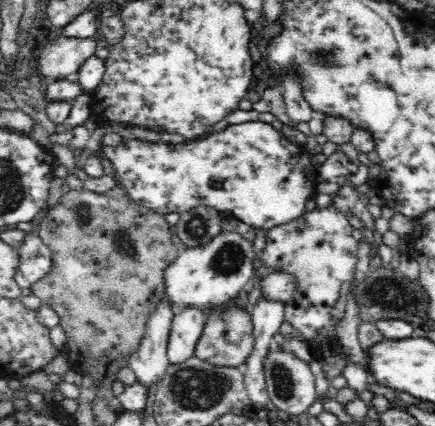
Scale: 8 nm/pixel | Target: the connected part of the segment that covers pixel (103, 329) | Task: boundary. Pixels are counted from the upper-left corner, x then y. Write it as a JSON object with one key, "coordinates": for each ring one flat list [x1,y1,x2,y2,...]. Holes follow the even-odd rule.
{"coordinates":[[117,184,114,190,106,192,106,194,94,194,89,190,84,191,70,191,67,195,64,195,60,199,60,203,51,208,48,212,48,219,44,223,40,223,42,230,39,231,42,238,42,242,46,243,51,250,52,257,52,270,46,278,42,278,40,282,31,286,32,294,38,296,41,302,46,306,49,306,54,312,58,313,62,330,66,334,65,353,67,359,71,363,71,370,76,372,80,376,88,376,92,365,100,364,108,366,108,362,116,362,114,364,114,382,117,381,116,372,119,372,123,368,129,367,129,356,137,349,138,343,141,341,143,331,145,330,146,323,150,320,150,314,156,312,158,304,165,298,164,294,164,271,168,268,176,258,178,258,178,249,172,245,172,236,169,232,169,224,165,220,165,216,162,213,158,213,154,210,150,210,140,206,138,203,134,203,131,197,127,193,127,190,123,185],[110,280,110,282,118,282,118,286,122,286,122,290,118,290,114,286,114,290,104,290,104,282],[124,294,128,294,128,298,134,298,138,300,136,304,124,304,122,298,126,298]]}

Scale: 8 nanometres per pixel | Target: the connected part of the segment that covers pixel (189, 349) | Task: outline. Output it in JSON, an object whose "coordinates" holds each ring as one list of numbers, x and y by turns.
{"coordinates":[[186,308,172,319,167,342,169,364,183,364,195,356,196,344,202,336,208,313,195,308]]}

